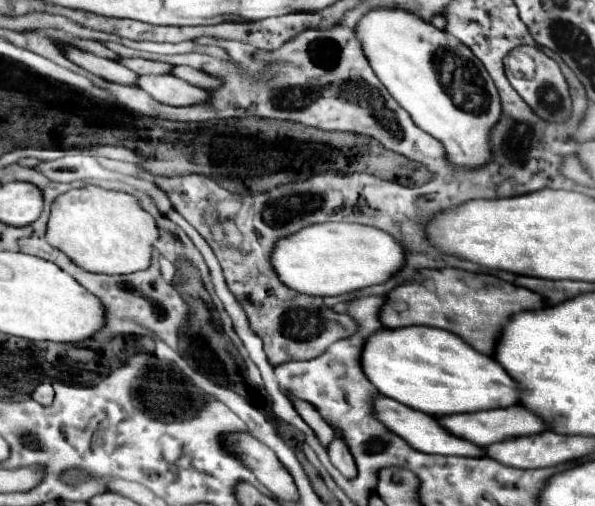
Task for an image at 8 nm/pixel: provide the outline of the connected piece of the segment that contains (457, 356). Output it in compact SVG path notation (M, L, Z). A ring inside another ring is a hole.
M385 328L367 340L361 360L367 378L381 394L433 416L509 408L521 394L519 384L493 356L477 352L463 338L441 328Z

